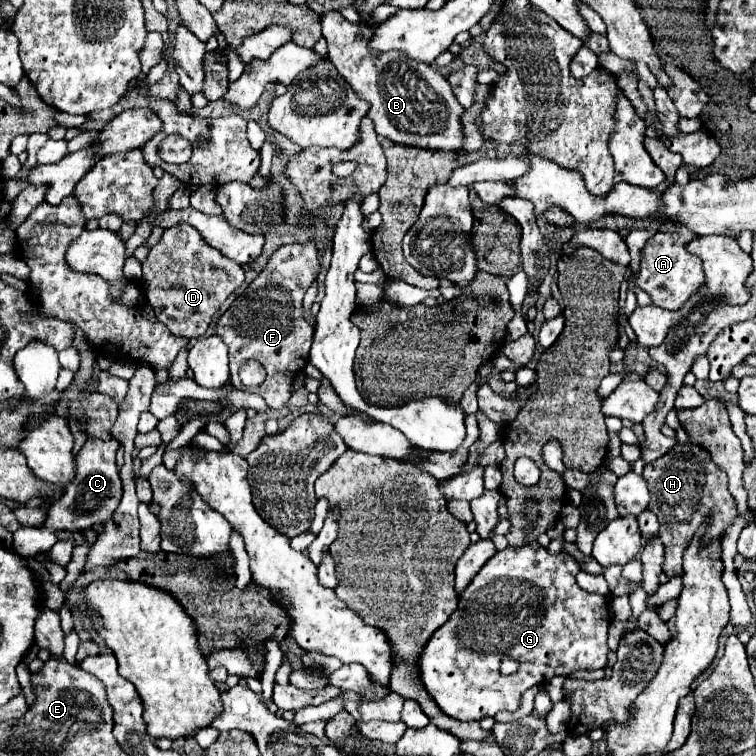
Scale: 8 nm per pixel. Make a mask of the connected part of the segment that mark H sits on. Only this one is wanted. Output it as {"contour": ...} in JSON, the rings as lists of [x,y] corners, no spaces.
{"contour":[[[685,443],[685,445],[675,445],[661,459],[645,465],[643,479],[649,485],[651,491],[649,509],[659,519],[659,537],[665,545],[663,571],[667,577],[677,577],[683,573],[681,567],[683,553],[691,543],[697,527],[705,521],[705,517],[711,515],[709,523],[711,535],[719,535],[725,533],[725,529],[731,525],[733,517],[737,515],[735,499],[727,489],[727,475],[711,461],[705,449],[693,443]]]}

